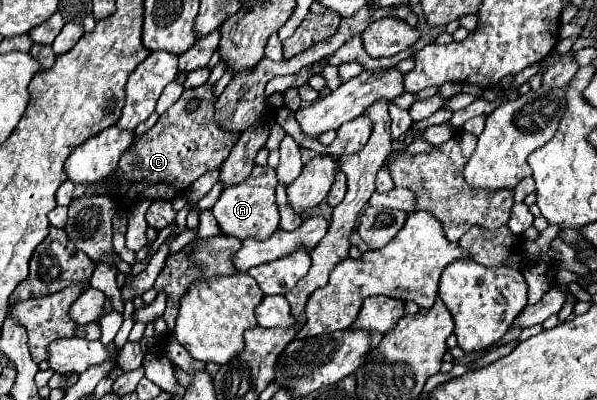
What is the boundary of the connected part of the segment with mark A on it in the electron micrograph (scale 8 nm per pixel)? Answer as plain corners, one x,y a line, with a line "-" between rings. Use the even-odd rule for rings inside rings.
264,165
264,167
254,167
250,177
236,185
236,187
226,187
220,195
220,199
216,201
212,213
222,229
224,235
232,235
236,239
268,239
276,229
278,229
278,207
276,207
276,173
272,167

